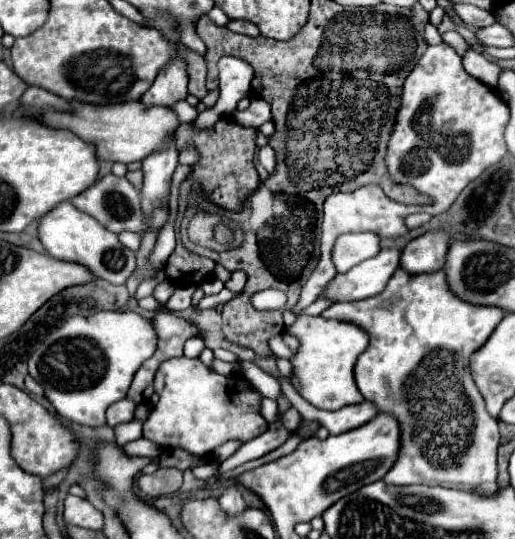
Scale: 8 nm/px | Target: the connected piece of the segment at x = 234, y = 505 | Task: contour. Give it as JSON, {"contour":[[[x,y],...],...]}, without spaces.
{"contour":[[[231,486],[229,490],[225,490],[225,494],[219,498],[219,506],[229,516],[243,514],[243,510],[247,510],[247,504],[245,504],[245,500],[243,500],[243,496],[241,496],[237,486]]]}

